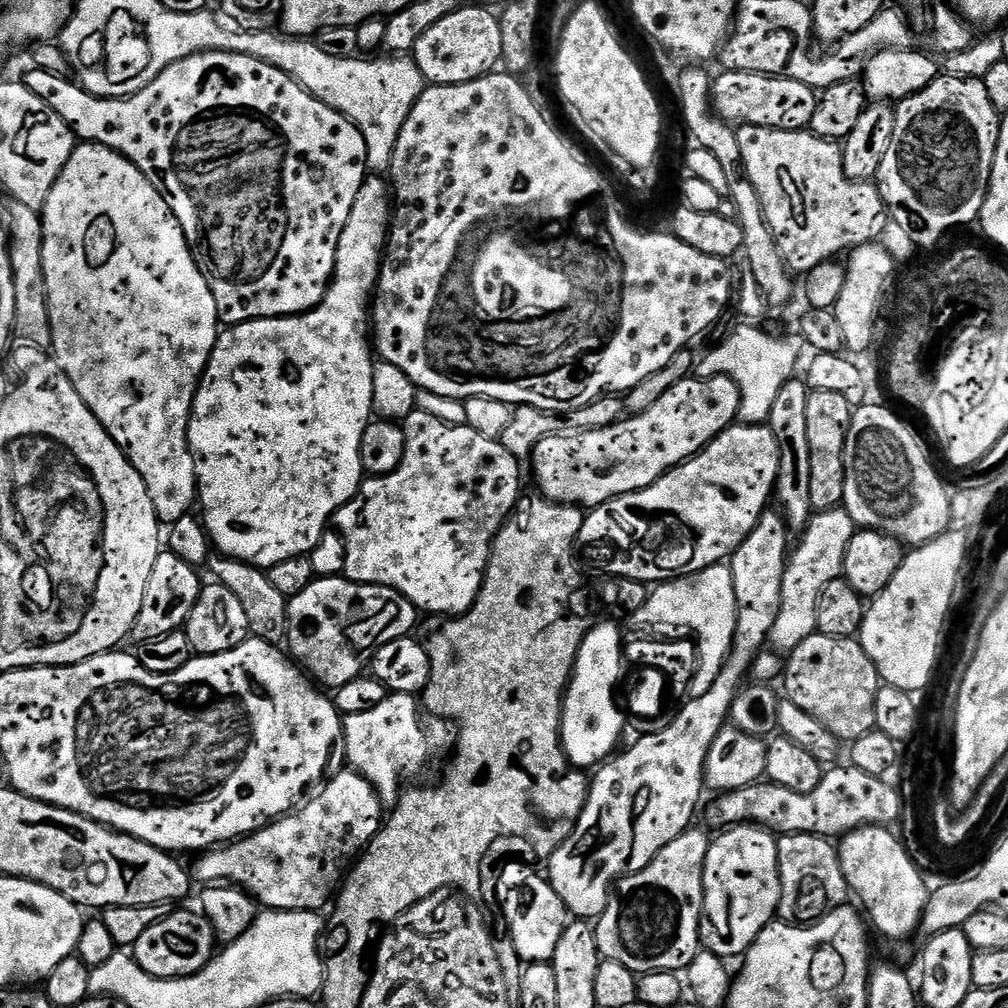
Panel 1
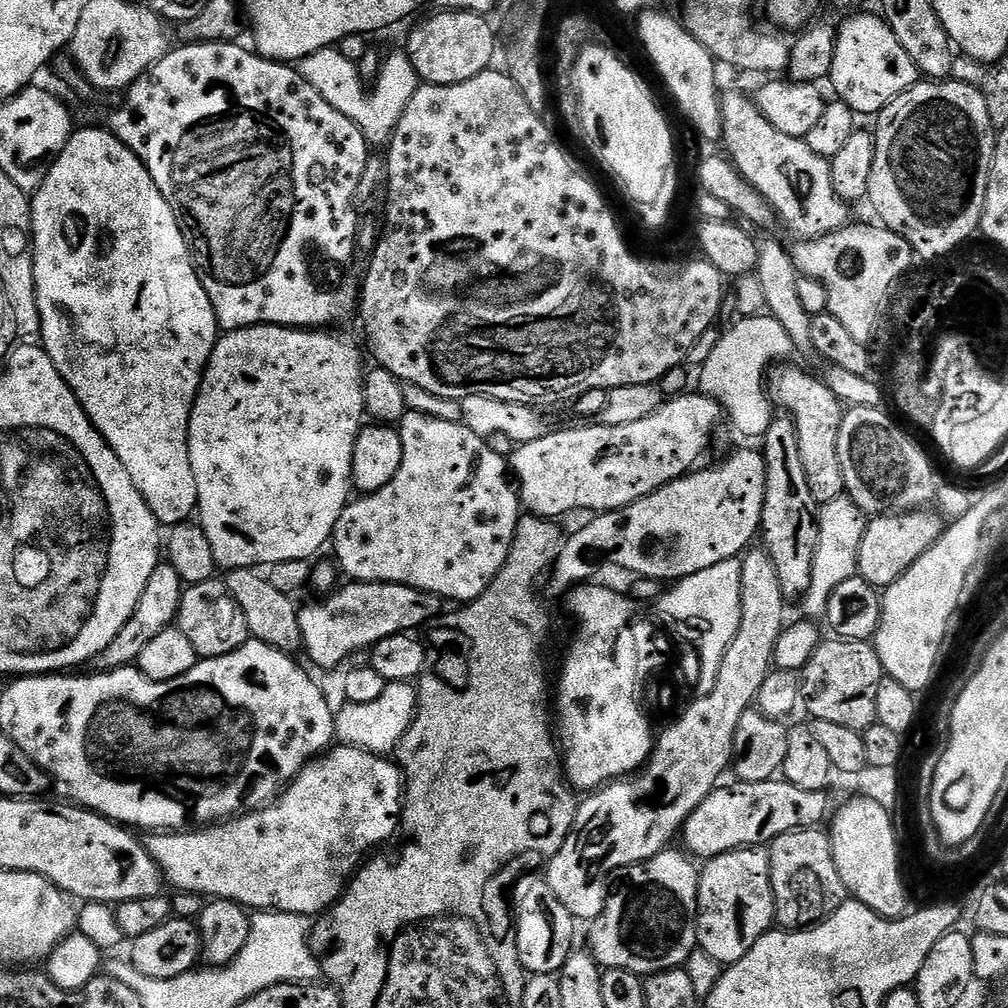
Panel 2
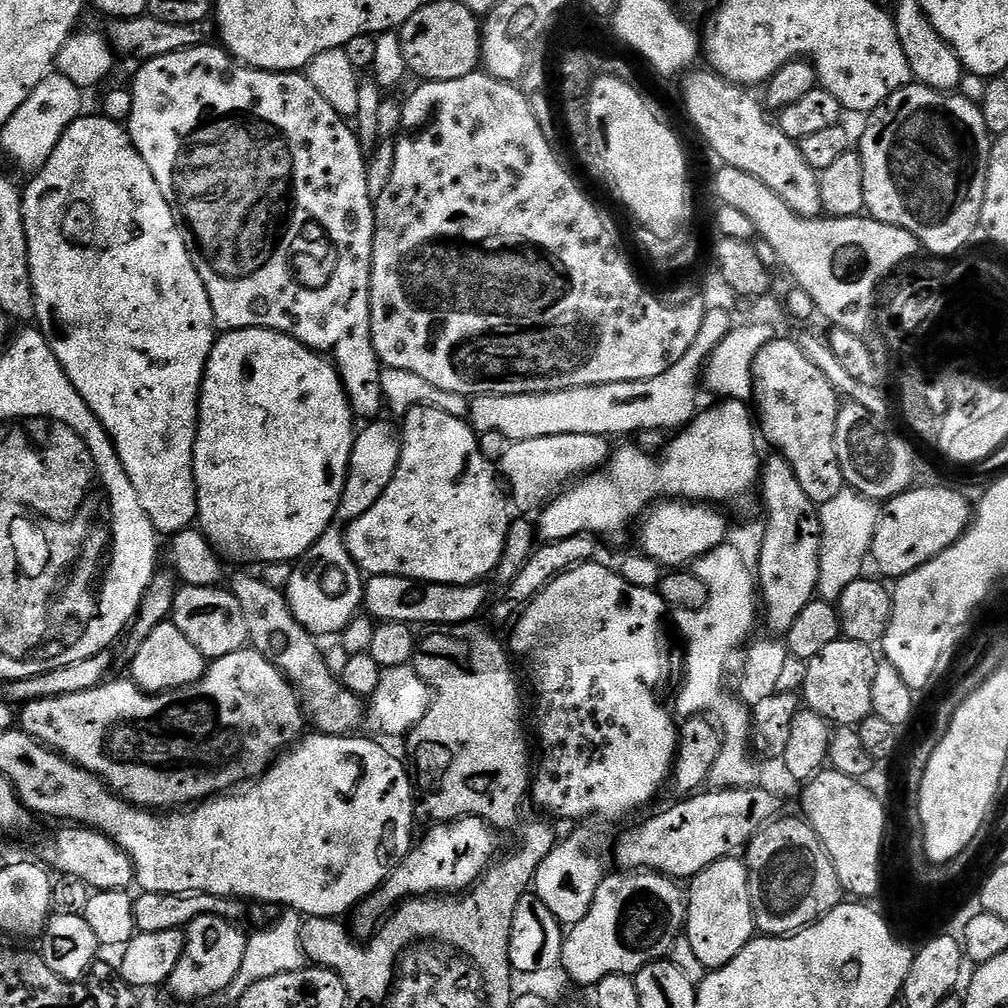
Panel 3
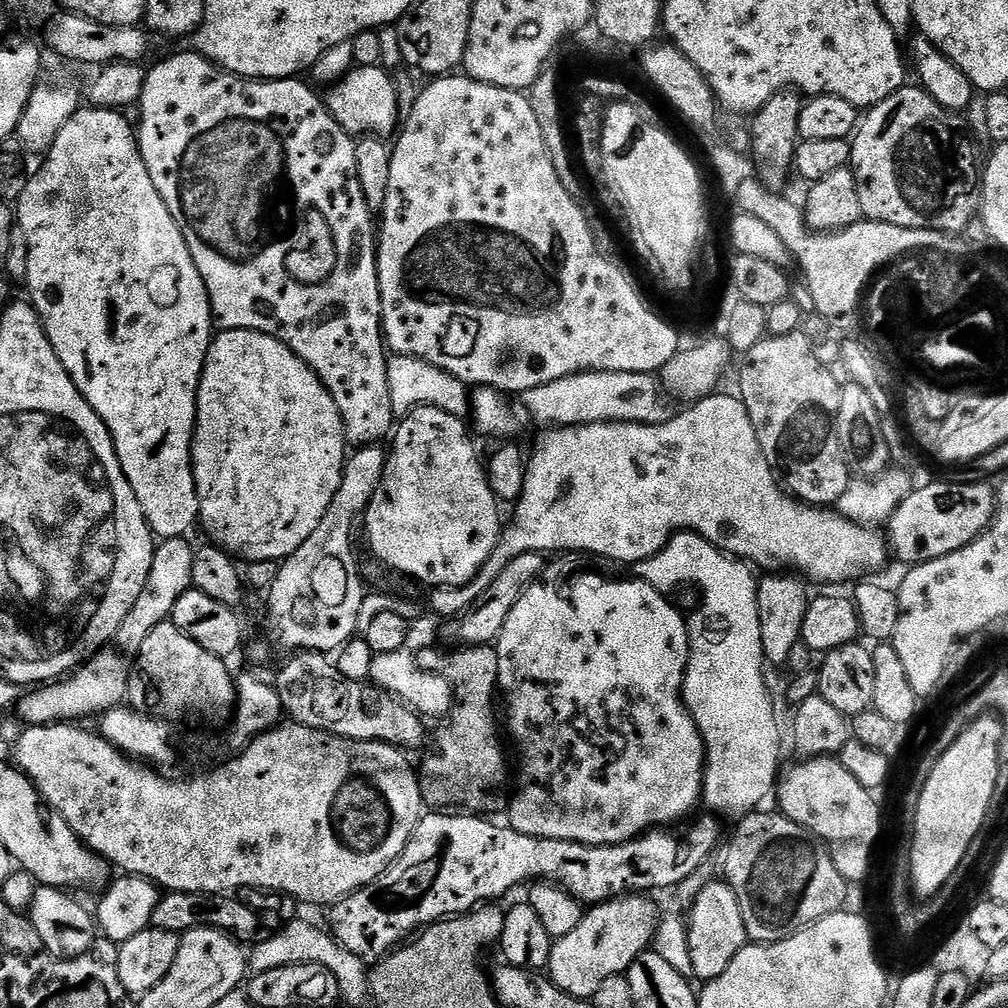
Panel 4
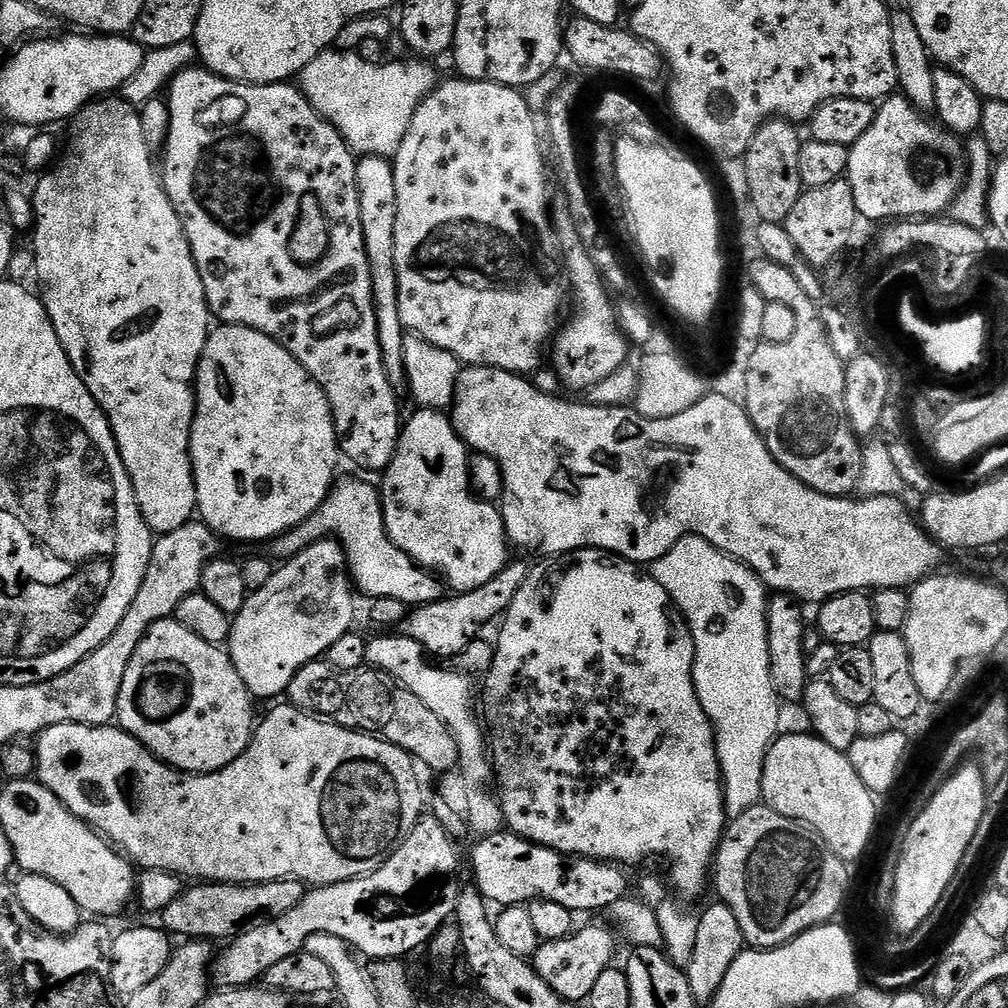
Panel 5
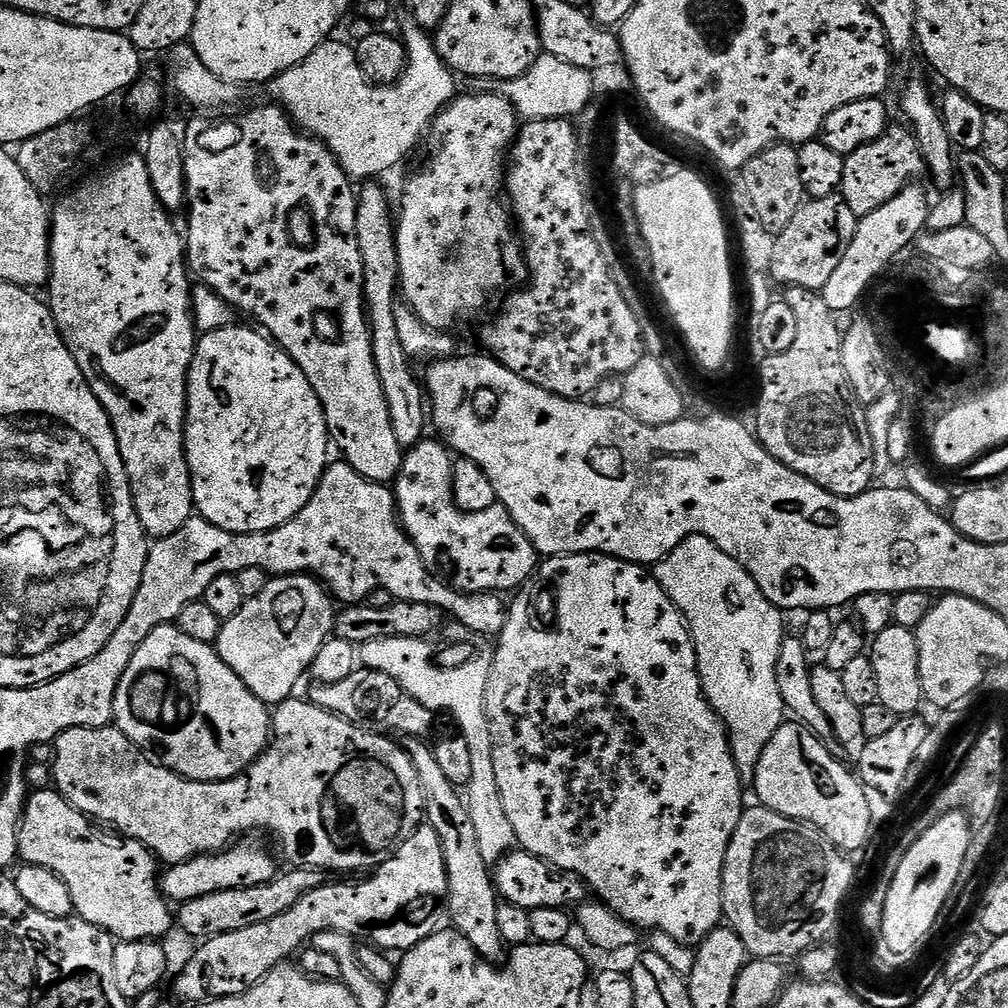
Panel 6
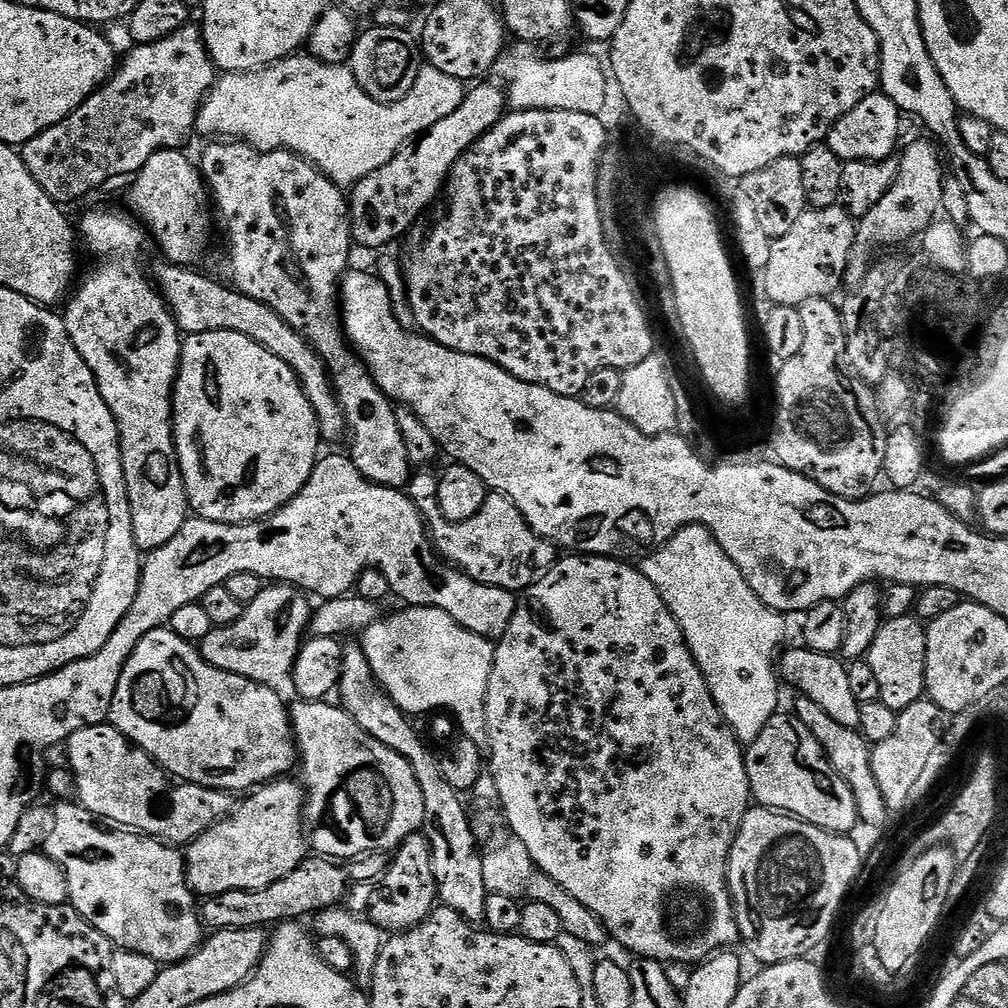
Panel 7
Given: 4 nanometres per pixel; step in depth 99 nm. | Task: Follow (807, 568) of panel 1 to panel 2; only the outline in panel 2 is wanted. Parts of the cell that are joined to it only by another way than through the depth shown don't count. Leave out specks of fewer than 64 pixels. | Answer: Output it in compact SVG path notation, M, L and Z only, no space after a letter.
M847 496L819 507L819 544L815 551L810 590L802 598L803 612L809 619L823 619L832 593L842 582L857 575L857 556L867 528L867 517Z

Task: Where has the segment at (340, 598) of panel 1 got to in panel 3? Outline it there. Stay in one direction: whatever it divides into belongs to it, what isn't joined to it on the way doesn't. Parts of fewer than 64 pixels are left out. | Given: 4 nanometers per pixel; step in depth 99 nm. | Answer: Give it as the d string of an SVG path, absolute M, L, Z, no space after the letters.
M373 576L363 585L363 607L367 610L370 615L373 616L373 621L383 622L389 624L390 622L398 622L399 624L407 624L409 626L417 626L416 624L428 624L424 626L435 626L437 624L470 624L477 619L476 616L480 612L480 607L484 604L484 599L488 596L487 583L477 582L474 584L431 584L425 580L411 580L405 576Z

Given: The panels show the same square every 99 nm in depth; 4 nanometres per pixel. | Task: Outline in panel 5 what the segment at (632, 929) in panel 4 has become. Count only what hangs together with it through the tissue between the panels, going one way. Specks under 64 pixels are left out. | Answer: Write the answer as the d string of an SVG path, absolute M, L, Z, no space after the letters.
M592 924L589 928L582 929L581 932L580 929L573 931L572 935L561 940L541 943L535 954L536 973L564 1000L587 1001L594 982L601 977L604 970L613 967L612 955L616 952L618 936L611 927L601 924Z

